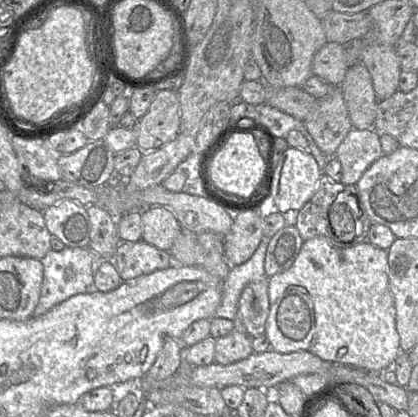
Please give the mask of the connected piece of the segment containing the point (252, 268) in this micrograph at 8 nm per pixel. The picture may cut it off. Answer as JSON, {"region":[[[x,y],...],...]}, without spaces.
{"region":[[[263,236],[252,257],[243,264],[231,266],[230,273],[222,282],[222,300],[214,317],[234,320],[240,295],[245,286],[255,280],[269,279],[265,273],[265,256],[270,242]]]}

